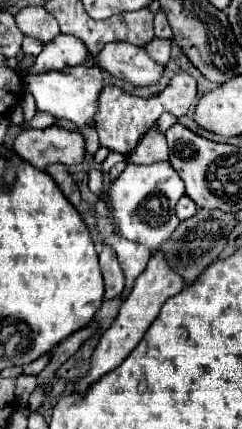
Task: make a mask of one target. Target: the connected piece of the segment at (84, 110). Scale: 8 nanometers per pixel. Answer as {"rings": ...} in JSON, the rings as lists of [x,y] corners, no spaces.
{"rings":[[[71,66],[63,70],[39,72],[35,76],[25,76],[25,92],[29,92],[35,102],[37,110],[49,112],[55,118],[65,118],[75,122],[79,128],[95,118],[97,112],[97,96],[103,88],[103,70],[99,66]]]}

